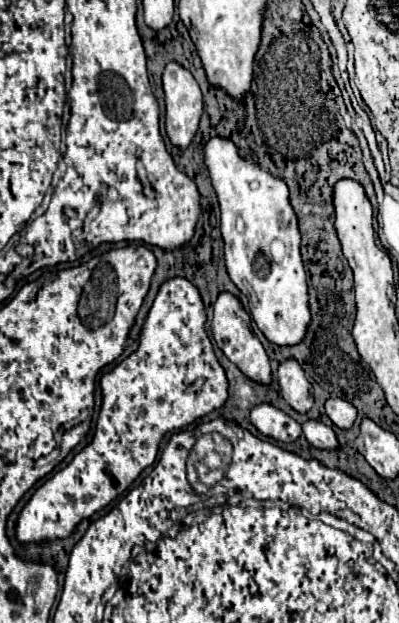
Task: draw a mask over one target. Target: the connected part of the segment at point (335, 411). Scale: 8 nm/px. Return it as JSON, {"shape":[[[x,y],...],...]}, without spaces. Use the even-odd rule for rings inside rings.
{"shape":[[[328,398],[324,408],[326,408],[328,418],[342,430],[350,428],[356,420],[356,408],[344,398]]]}

